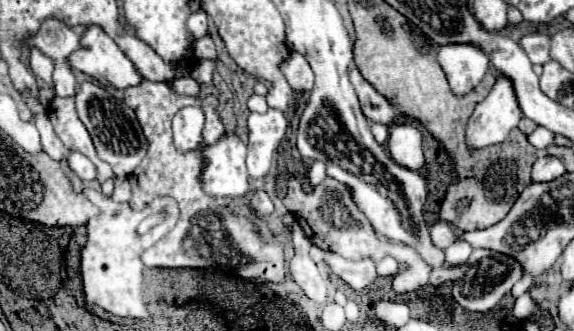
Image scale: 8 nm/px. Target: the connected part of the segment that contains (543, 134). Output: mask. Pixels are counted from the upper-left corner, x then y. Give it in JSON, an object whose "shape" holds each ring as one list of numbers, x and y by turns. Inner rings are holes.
{"shape":[[538,127,532,135,528,135,528,143,534,145,536,149,544,149,544,147,548,147,552,141,554,141,554,133,548,131,548,129,544,129,544,127]]}

